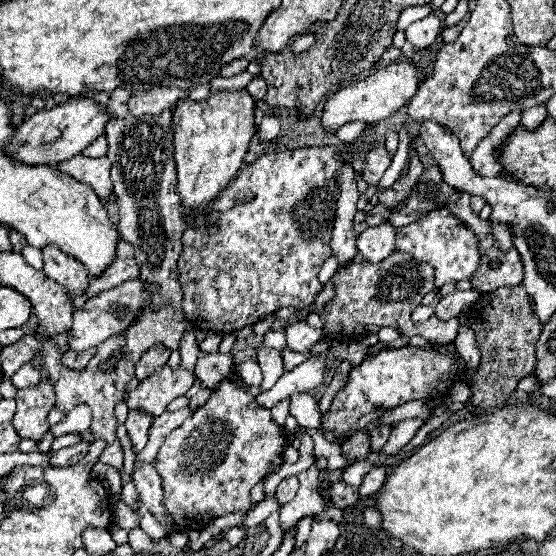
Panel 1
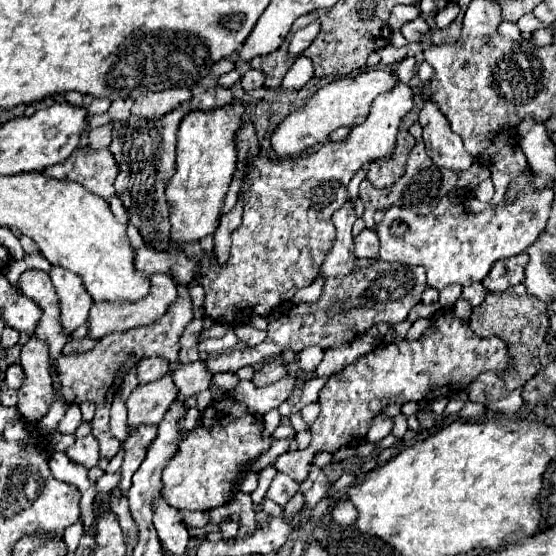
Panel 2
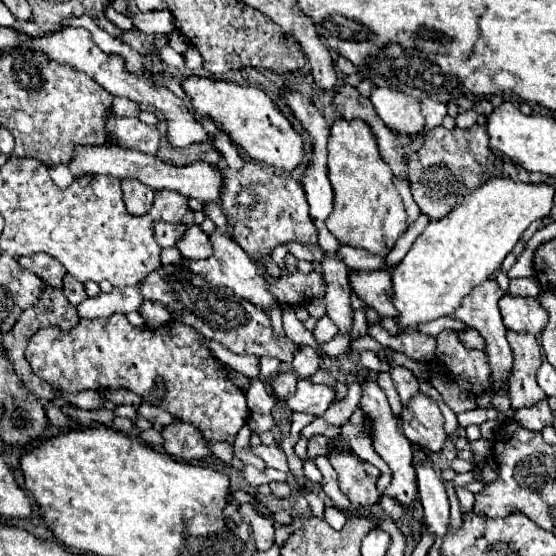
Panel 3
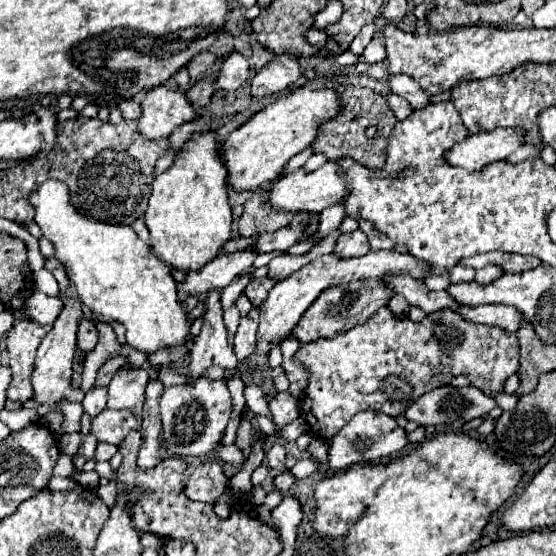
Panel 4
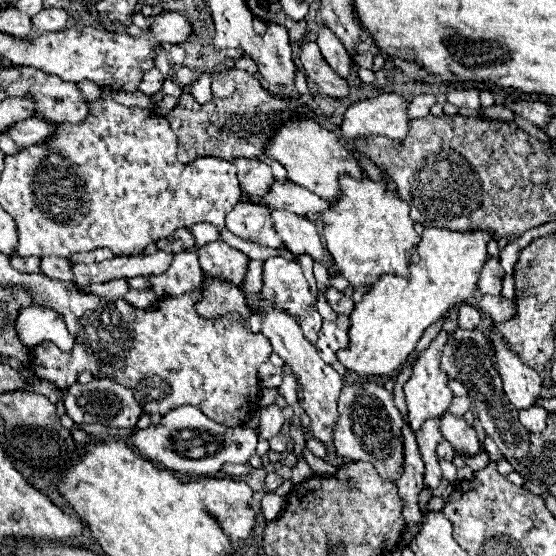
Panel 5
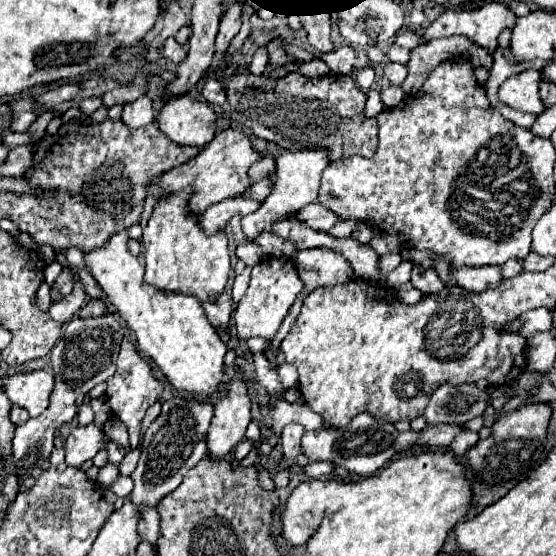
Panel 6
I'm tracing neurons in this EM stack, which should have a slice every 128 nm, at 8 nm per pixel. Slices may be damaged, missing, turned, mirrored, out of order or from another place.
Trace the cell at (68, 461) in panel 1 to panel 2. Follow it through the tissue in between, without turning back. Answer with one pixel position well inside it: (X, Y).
(85, 451)

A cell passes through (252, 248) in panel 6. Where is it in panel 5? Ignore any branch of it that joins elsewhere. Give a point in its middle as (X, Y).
(306, 265)

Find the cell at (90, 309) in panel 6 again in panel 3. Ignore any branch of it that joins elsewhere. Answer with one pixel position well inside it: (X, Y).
(470, 339)

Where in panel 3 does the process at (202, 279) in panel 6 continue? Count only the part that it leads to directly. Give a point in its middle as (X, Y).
(368, 215)

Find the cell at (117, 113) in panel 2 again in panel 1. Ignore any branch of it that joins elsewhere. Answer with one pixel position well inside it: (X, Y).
(119, 103)

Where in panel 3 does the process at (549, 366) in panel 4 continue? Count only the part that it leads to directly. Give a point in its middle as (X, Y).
(51, 309)

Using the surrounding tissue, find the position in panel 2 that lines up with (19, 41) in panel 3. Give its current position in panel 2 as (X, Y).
(536, 41)

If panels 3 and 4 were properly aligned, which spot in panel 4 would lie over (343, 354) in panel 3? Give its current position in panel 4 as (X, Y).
(212, 354)

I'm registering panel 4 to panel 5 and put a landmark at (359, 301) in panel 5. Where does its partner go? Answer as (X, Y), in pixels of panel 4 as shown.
(196, 301)

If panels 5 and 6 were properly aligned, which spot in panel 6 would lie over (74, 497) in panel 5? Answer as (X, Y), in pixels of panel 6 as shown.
(481, 497)

